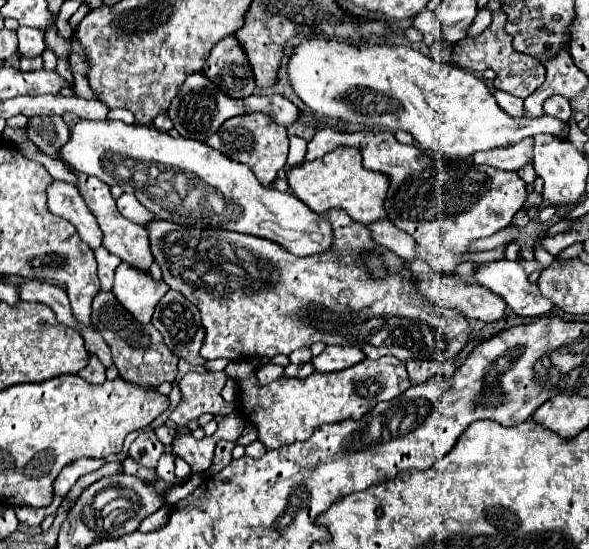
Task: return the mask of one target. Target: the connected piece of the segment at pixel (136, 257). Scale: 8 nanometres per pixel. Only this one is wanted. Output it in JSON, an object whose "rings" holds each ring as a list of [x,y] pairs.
{"rings":[[[77,172],[77,190],[79,194],[83,196],[85,204],[89,206],[89,210],[93,212],[93,216],[97,218],[97,224],[103,232],[103,246],[117,254],[123,262],[129,262],[133,264],[135,268],[141,268],[141,270],[147,270],[151,264],[153,264],[153,254],[151,254],[151,246],[149,246],[149,234],[147,234],[147,228],[137,228],[137,224],[133,224],[131,220],[125,220],[121,216],[121,212],[117,210],[115,206],[115,200],[109,192],[109,186],[93,176],[85,176],[83,172]]]}

